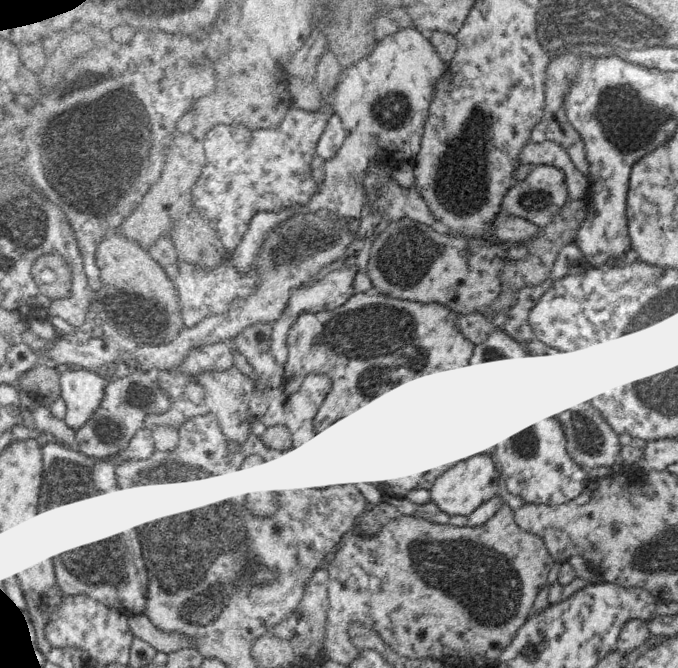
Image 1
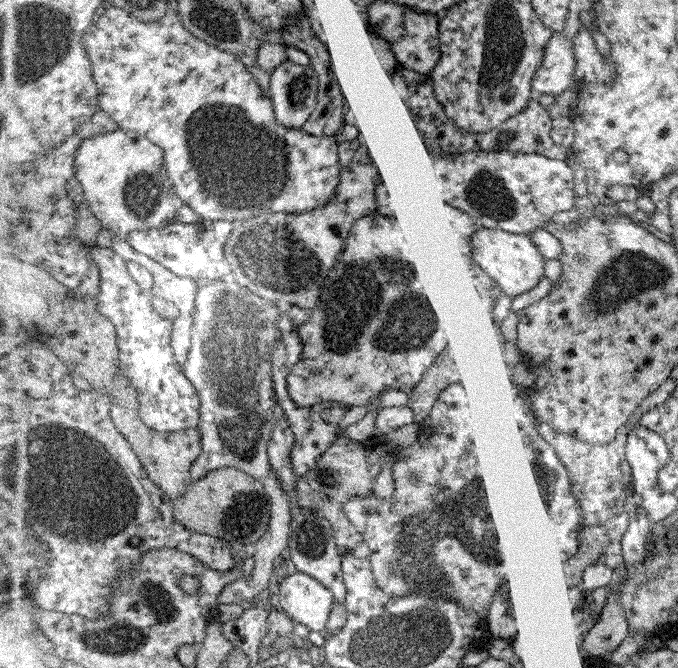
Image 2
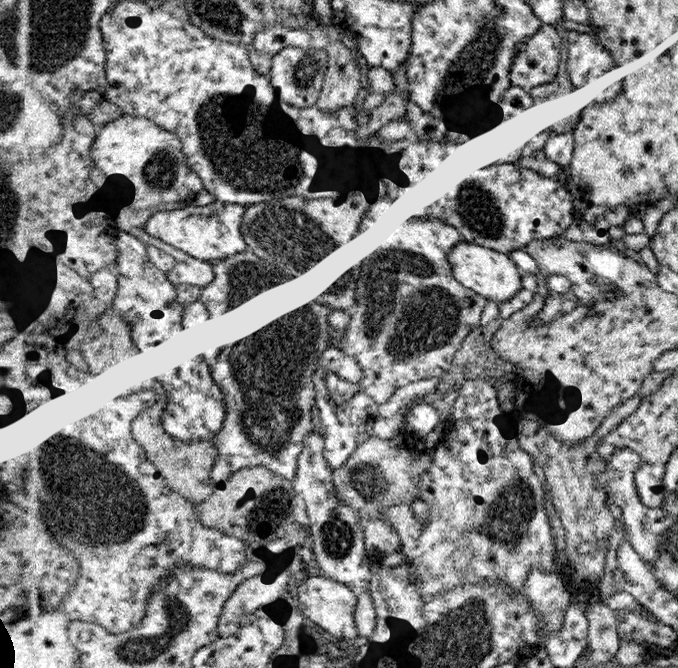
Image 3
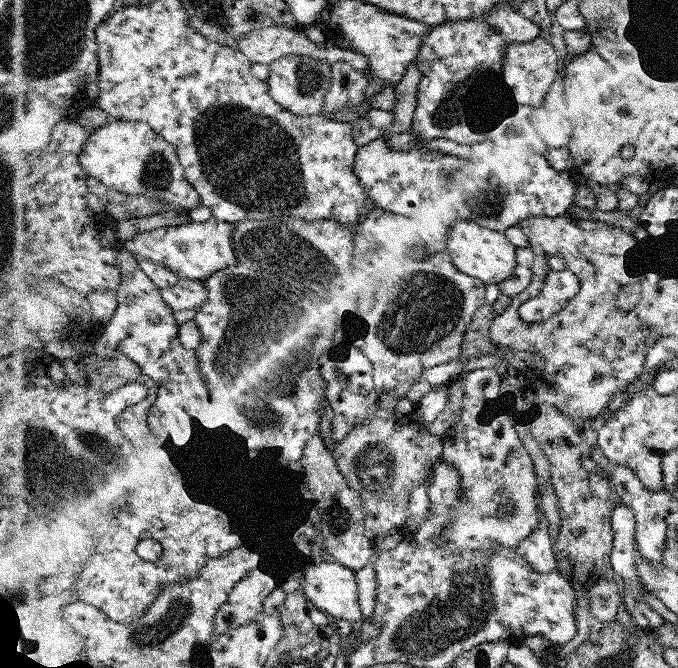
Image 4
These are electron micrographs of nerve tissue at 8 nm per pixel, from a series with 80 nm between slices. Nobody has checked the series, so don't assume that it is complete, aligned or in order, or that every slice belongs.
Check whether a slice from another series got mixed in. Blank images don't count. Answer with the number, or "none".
none

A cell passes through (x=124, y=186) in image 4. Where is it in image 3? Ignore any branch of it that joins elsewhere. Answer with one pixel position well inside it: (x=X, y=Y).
(x=149, y=163)

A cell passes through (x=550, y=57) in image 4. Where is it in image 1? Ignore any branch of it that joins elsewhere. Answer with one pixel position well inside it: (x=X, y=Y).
(x=659, y=456)

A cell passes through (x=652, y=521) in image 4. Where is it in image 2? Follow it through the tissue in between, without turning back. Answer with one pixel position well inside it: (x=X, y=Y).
(x=645, y=451)

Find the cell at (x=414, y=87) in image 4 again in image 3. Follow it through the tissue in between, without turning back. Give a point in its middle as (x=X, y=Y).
(x=310, y=239)

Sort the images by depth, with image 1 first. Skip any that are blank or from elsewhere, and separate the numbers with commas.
1, 2, 3, 4

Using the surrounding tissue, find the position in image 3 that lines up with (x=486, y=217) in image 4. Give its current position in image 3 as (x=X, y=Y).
(x=487, y=234)

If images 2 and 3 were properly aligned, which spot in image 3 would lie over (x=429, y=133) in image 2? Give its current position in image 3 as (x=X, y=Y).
(x=399, y=129)

